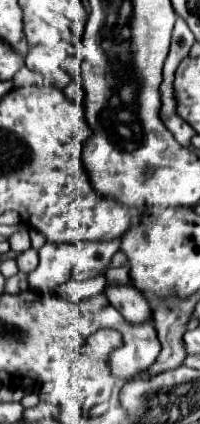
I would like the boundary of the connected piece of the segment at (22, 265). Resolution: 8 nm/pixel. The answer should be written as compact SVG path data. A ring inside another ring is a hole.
M28 249L28 251L24 251L18 259L16 259L16 263L18 263L18 269L20 271L34 271L34 267L38 265L38 253L34 251L34 249Z

